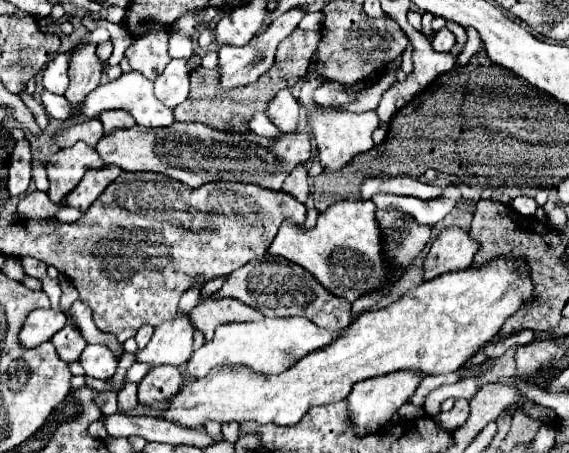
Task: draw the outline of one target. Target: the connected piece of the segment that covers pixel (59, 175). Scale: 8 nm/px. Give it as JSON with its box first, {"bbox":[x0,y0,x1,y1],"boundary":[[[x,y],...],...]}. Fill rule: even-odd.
{"bbox":[47,142,105,202],"boundary":[[[77,142],[71,148],[57,150],[47,160],[47,178],[49,178],[49,198],[59,202],[65,194],[69,194],[83,178],[85,170],[105,166],[95,148],[85,142]]]}

